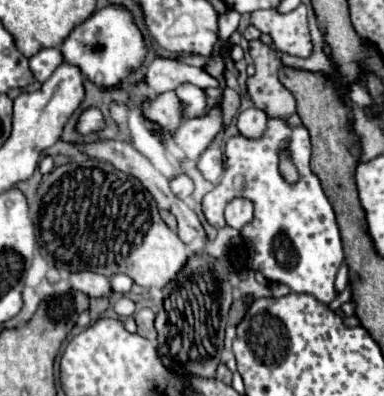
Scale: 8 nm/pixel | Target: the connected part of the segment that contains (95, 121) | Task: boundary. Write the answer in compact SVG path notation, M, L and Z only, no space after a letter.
M90 107L86 111L82 111L80 115L80 121L78 121L78 131L80 133L94 133L94 131L100 131L104 127L104 121L102 121L102 113L96 109L96 107Z

